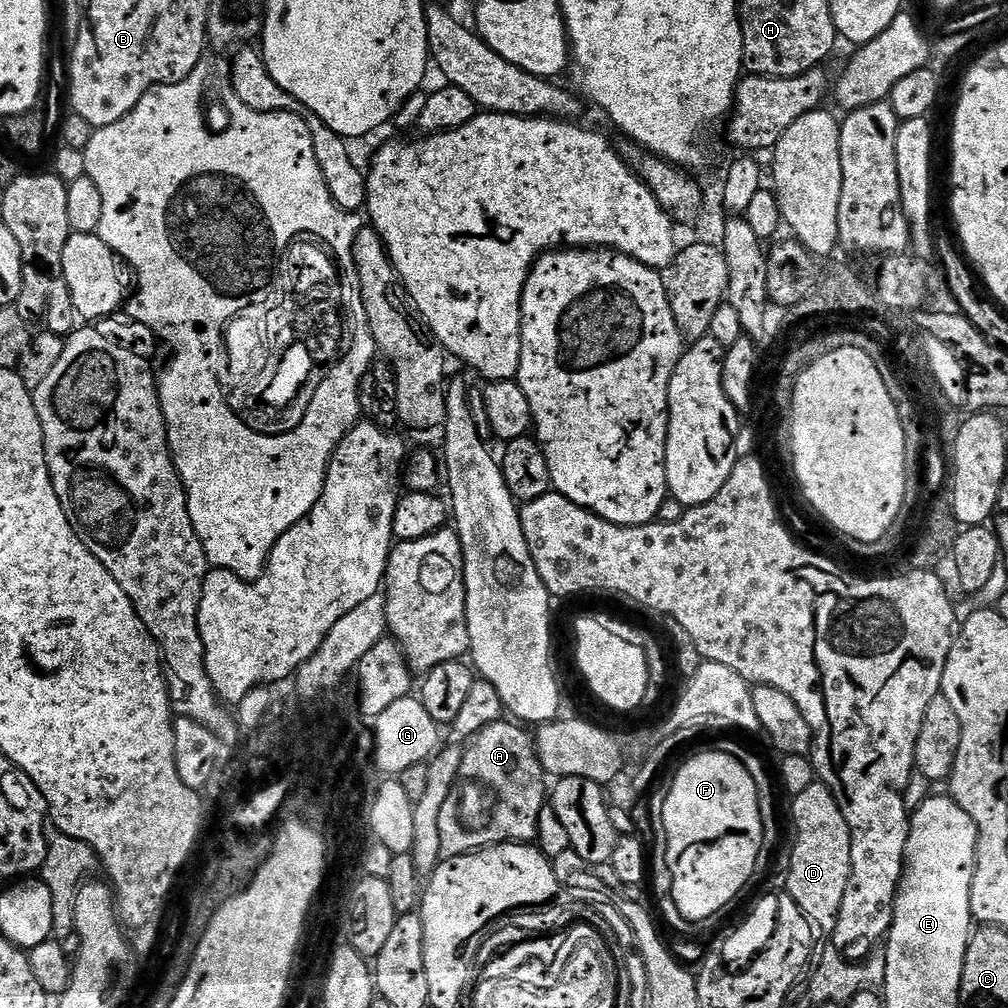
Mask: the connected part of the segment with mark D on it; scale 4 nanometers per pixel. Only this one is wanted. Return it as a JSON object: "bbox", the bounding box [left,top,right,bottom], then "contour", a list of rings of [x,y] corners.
{"bbox":[786,782,850,934],"contour":[[[814,782],[802,790],[802,794],[791,797],[792,824],[796,827],[796,841],[792,844],[792,857],[788,860],[788,888],[786,895],[798,902],[798,910],[806,914],[806,918],[817,933],[830,934],[838,922],[838,914],[842,910],[842,894],[846,894],[846,886],[850,882],[850,826],[846,826],[846,818],[842,818],[842,810],[834,798],[831,787],[821,782]]]}

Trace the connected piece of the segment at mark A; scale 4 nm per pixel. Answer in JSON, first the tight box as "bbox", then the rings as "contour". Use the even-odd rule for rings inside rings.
{"bbox":[438,718,546,857],"contour":[[[501,718],[481,728],[467,741],[459,775],[496,795],[496,813],[492,816],[492,824],[475,828],[461,823],[455,811],[445,811],[438,822],[441,857],[465,856],[467,852],[494,844],[527,844],[536,840],[538,818],[546,807],[546,775],[536,756],[533,737],[529,733],[527,736],[519,723],[511,723]]]}

